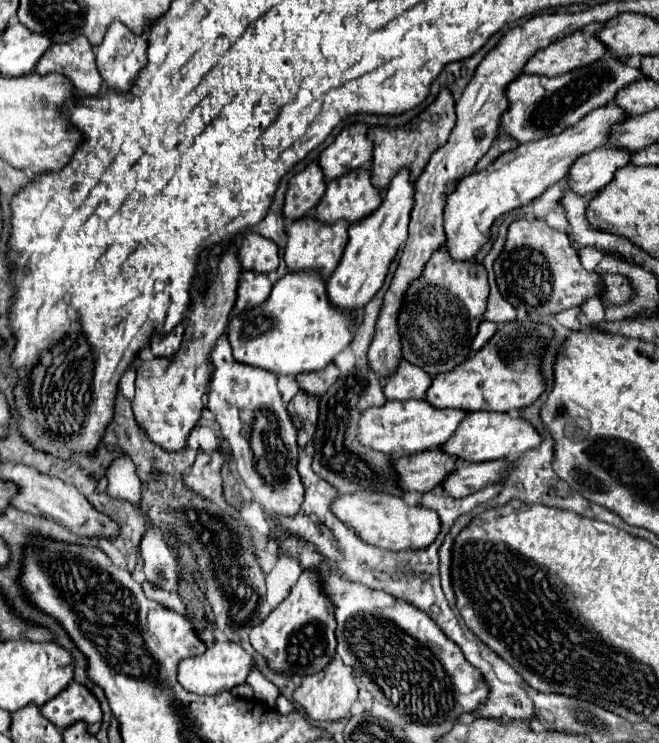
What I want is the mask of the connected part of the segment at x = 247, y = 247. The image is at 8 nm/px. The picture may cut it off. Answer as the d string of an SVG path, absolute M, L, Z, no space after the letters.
M256 232L244 234L238 256L244 270L254 270L254 272L264 272L264 274L276 270L280 262L278 246Z

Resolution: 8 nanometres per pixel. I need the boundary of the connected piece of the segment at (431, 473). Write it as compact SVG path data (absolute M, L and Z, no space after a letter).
M428 450L420 454L408 454L394 460L400 474L400 486L406 492L432 492L448 474L456 468L456 458L450 458L444 450Z

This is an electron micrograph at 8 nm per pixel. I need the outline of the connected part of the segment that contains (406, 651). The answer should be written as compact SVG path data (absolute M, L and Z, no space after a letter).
M284 538L280 546L286 556L300 558L302 568L316 568L320 572L324 590L336 602L338 656L346 666L354 668L356 682L370 690L374 700L392 708L398 716L424 726L456 720L484 702L488 688L480 672L464 660L460 648L448 642L426 614L390 594L344 582L336 574L330 574L330 568L320 560L312 544Z

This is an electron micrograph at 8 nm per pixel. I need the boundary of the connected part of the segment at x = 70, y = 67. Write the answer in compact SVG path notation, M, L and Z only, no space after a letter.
M76 36L66 44L52 44L48 54L38 62L36 72L40 76L58 72L74 82L78 96L94 96L100 92L102 78L94 64L92 46L84 36Z

